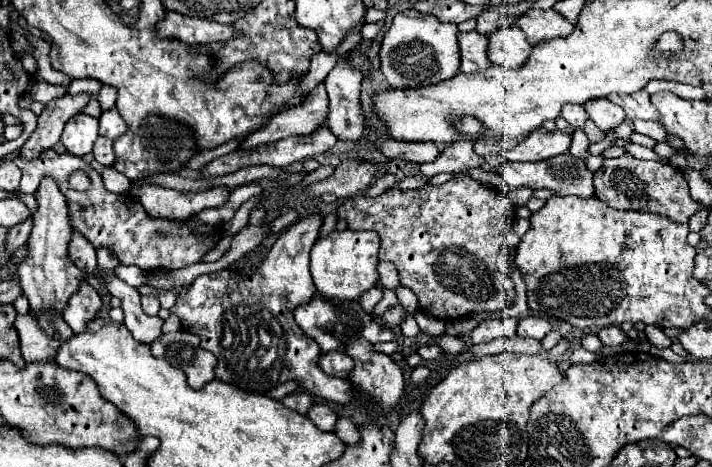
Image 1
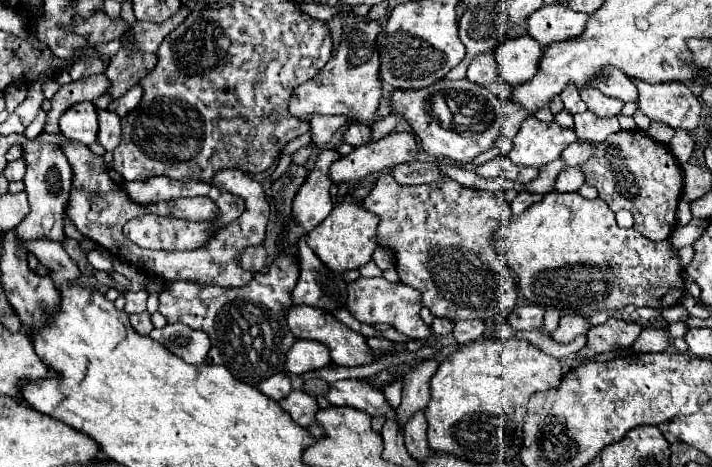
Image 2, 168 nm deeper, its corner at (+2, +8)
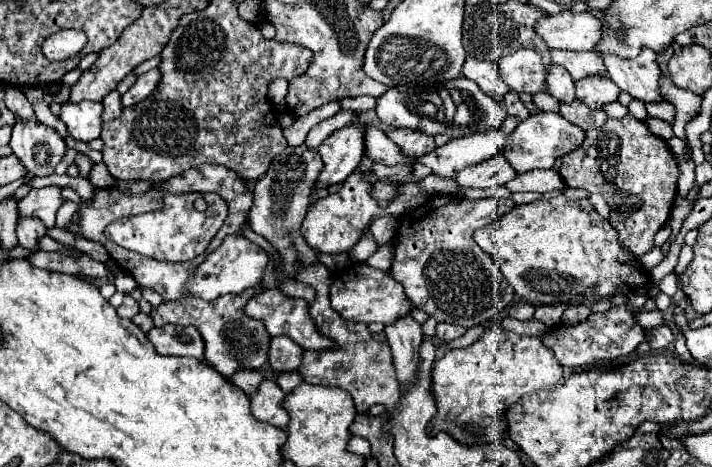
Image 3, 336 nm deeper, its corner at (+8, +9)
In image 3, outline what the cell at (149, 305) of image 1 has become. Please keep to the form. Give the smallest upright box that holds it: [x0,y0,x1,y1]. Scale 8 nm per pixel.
[117,294,139,318]

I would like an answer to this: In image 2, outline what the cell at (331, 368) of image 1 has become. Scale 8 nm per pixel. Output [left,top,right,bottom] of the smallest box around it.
[285,341,331,375]

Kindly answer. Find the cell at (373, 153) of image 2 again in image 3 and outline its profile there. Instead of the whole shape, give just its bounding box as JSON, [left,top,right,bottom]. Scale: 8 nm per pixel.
[389,130,435,158]

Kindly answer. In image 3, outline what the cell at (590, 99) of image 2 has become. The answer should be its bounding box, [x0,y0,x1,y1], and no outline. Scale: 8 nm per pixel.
[575,78,619,110]

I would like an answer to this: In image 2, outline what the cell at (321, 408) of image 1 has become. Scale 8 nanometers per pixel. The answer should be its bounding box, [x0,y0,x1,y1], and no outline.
[279,391,319,427]

